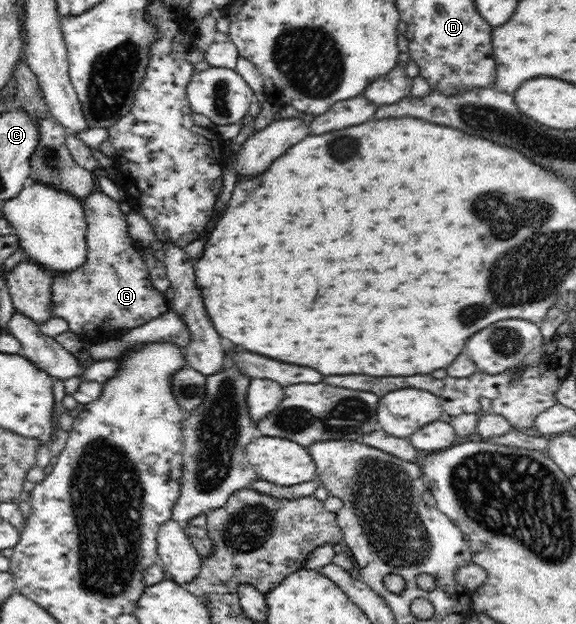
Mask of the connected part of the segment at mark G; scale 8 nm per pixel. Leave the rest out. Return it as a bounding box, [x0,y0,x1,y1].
[51,190,170,334]

